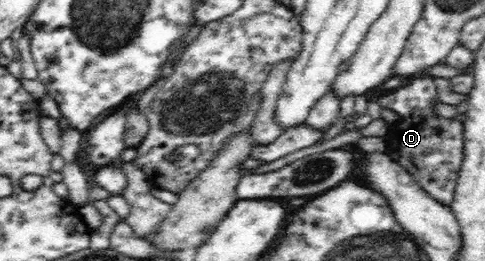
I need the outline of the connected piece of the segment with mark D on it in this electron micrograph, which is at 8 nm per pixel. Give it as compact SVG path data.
M416 75L409 84L389 91L377 102L382 108L388 108L399 116L396 123L388 124L387 135L384 136L387 155L413 174L418 184L432 198L445 205L452 204L458 172L464 158L464 125L455 118L444 118L434 113L434 106L439 102L434 78Z

